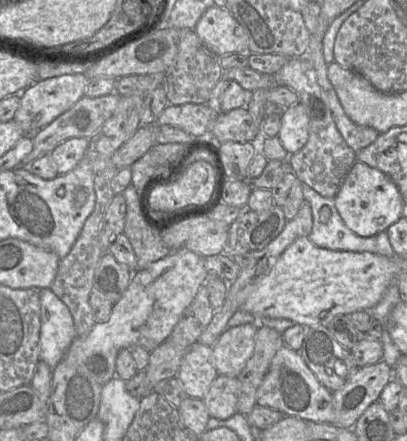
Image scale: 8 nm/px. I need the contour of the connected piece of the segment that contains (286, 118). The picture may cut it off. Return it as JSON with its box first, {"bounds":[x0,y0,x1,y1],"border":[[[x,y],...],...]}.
{"bounds":[277,102,309,155],"border":[[[297,102],[286,108],[281,116],[277,137],[289,155],[298,152],[308,141],[309,118],[305,107]]]}

